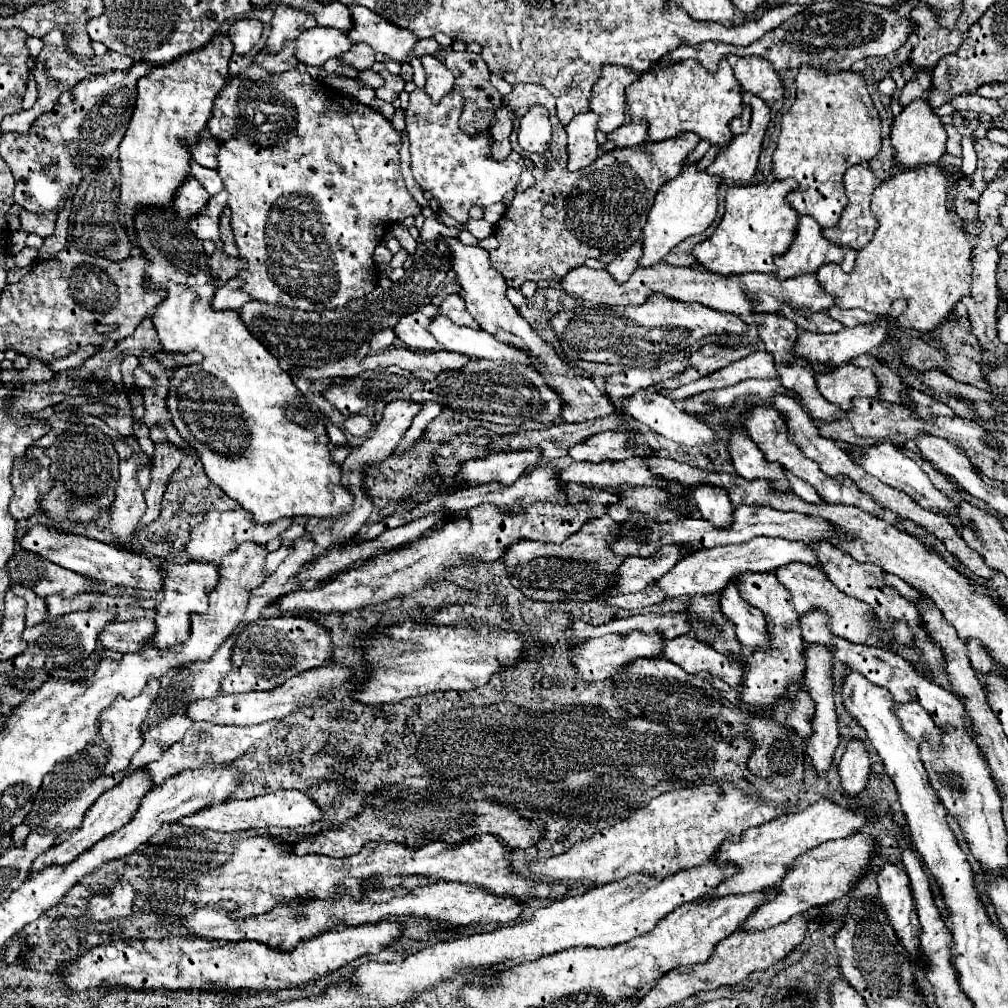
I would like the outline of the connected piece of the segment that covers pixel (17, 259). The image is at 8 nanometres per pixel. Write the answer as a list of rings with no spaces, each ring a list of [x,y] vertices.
[[[25,246],[21,252],[13,255],[13,260],[17,268],[27,268],[35,262],[37,256],[37,249]]]

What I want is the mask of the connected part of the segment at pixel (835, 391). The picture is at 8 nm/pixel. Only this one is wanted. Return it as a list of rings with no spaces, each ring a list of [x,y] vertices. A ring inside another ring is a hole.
[[[841,364],[829,374],[817,374],[817,388],[825,400],[837,404],[841,410],[851,410],[851,400],[857,396],[879,396],[879,380],[871,368],[857,368]]]

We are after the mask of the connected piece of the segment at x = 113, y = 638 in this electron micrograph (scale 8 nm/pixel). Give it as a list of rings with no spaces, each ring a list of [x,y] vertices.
[[[137,618],[137,620],[107,624],[99,634],[99,640],[109,650],[133,652],[133,650],[143,650],[143,644],[147,644],[147,640],[151,640],[153,634],[155,634],[153,620]]]

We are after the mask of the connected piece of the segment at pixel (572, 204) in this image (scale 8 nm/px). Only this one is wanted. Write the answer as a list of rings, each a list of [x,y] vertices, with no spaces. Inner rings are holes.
[[[517,84],[511,94],[503,96],[503,104],[517,114],[515,128],[519,128],[519,120],[529,112],[531,104],[545,106],[553,126],[553,140],[543,154],[523,154],[523,158],[533,164],[535,186],[527,192],[515,194],[505,214],[495,224],[493,234],[499,240],[499,248],[489,252],[489,260],[491,268],[495,268],[511,288],[519,288],[525,280],[533,280],[539,288],[547,288],[555,280],[561,280],[569,270],[583,266],[587,258],[623,252],[623,248],[641,236],[657,190],[681,172],[685,158],[701,140],[697,134],[685,132],[661,142],[615,148],[601,154],[587,170],[567,172],[565,128],[557,118],[551,92],[537,84]],[[545,204],[557,208],[553,218],[543,216]]]

